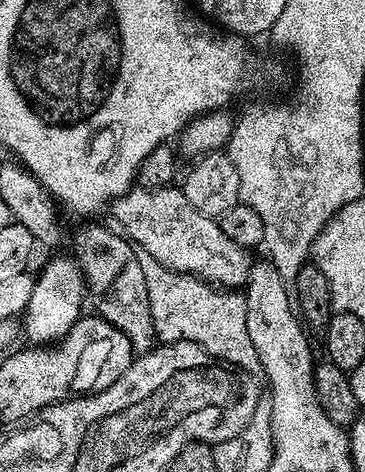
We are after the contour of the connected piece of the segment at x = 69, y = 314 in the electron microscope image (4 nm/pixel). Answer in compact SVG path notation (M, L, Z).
M71 256L68 257L50 258L36 277L30 303L22 317L22 333L32 340L29 342L55 343L65 337L70 327L74 327L74 323L82 316L80 308L84 305L84 297L86 301L84 273L79 264Z

